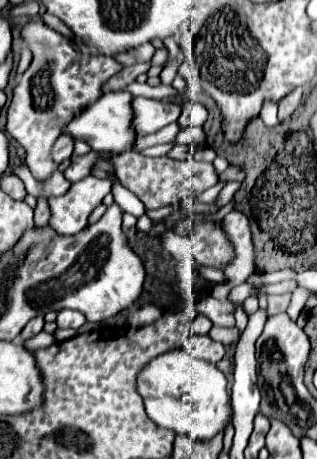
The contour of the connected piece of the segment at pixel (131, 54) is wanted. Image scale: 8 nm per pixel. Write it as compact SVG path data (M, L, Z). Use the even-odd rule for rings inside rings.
M145 43L145 45L139 45L131 51L125 51L125 53L117 53L113 55L113 59L121 59L121 61L133 61L133 59L151 59L155 53L153 45L151 43Z

